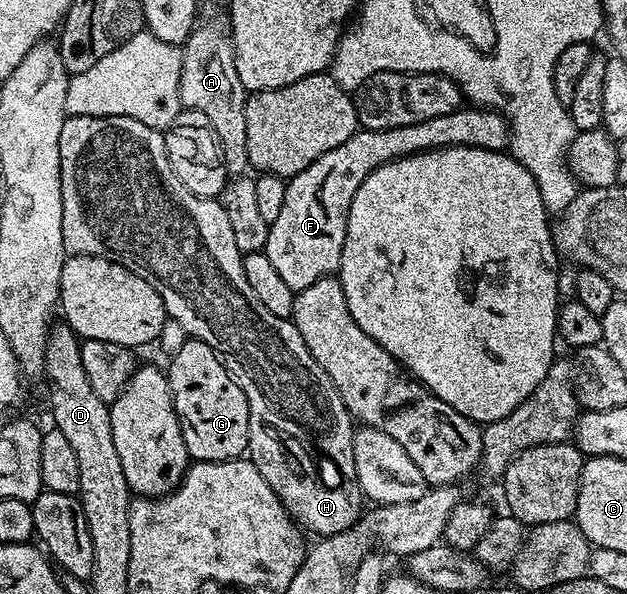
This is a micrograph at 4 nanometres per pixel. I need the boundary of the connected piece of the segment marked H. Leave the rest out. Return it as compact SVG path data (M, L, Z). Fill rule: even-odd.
M65 116L58 151L60 152L60 174L62 175L62 243L65 254L74 257L101 257L126 267L126 271L134 271L134 275L146 279L146 283L150 283L150 287L154 287L154 291L158 291L164 304L164 312L171 320L182 323L185 331L195 340L206 343L214 352L220 354L224 366L228 368L228 373L236 380L238 387L242 387L242 391L246 395L248 404L247 456L254 463L254 467L258 467L258 471L262 471L262 479L266 479L266 483L270 483L270 487L276 492L285 509L307 532L309 529L310 532L316 533L317 538L329 537L338 535L356 524L358 514L361 512L362 494L354 471L354 439L352 438L354 418L348 414L346 403L342 403L342 395L337 391L332 377L326 375L326 371L310 355L302 335L298 335L296 324L289 318L274 315L274 311L266 311L266 307L262 307L258 295L254 295L254 291L250 291L250 283L246 283L244 259L238 251L238 243L234 243L234 230L230 228L230 218L226 216L223 204L211 197L195 197L190 191L186 191L186 187L182 187L178 175L174 175L174 171L170 167L163 132L146 127L146 123L138 123L138 119L133 117Z

